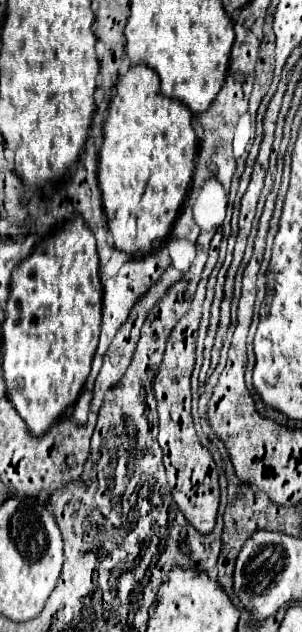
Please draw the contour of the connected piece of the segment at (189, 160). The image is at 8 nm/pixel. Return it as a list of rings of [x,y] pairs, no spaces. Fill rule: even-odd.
[[[132,65],[116,83],[116,91],[114,95],[110,97],[110,103],[108,103],[108,117],[104,121],[104,143],[100,147],[100,153],[98,153],[98,183],[100,183],[100,191],[102,191],[102,207],[104,207],[104,213],[108,217],[108,229],[112,233],[112,241],[114,241],[114,247],[120,249],[120,251],[126,251],[126,253],[148,253],[152,249],[152,243],[156,239],[164,239],[168,237],[170,229],[172,229],[172,223],[184,203],[184,197],[188,193],[188,187],[190,187],[190,181],[192,181],[192,173],[194,173],[194,159],[196,159],[196,151],[198,151],[198,137],[194,133],[194,127],[192,127],[192,111],[178,99],[168,99],[160,93],[160,77],[156,77],[156,73],[148,67],[148,65]]]

